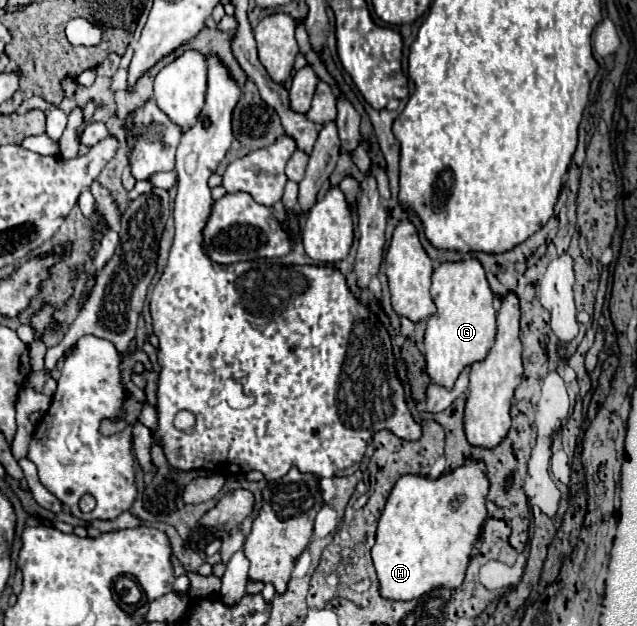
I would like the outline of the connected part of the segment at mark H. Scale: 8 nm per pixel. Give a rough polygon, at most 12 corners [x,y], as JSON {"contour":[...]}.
{"contour":[[486,466],[404,474],[372,548],[380,594],[458,588]]}

